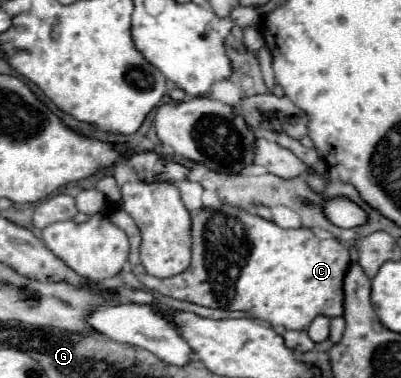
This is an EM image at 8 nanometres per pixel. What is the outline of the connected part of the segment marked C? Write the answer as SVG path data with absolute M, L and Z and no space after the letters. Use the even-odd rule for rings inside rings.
M103 177L97 183L97 189L105 193L109 203L113 205L109 219L119 225L131 241L129 263L145 289L203 307L245 311L255 319L263 319L271 325L297 331L307 329L319 315L343 315L343 279L351 265L351 259L349 251L343 247L345 243L335 239L329 231L319 229L317 233L302 225L279 227L273 221L251 215L233 205L225 205L219 211L199 211L191 219L193 259L189 269L175 277L159 279L145 273L139 261L141 237L135 221L125 211L115 207L117 203L121 203L115 179Z

